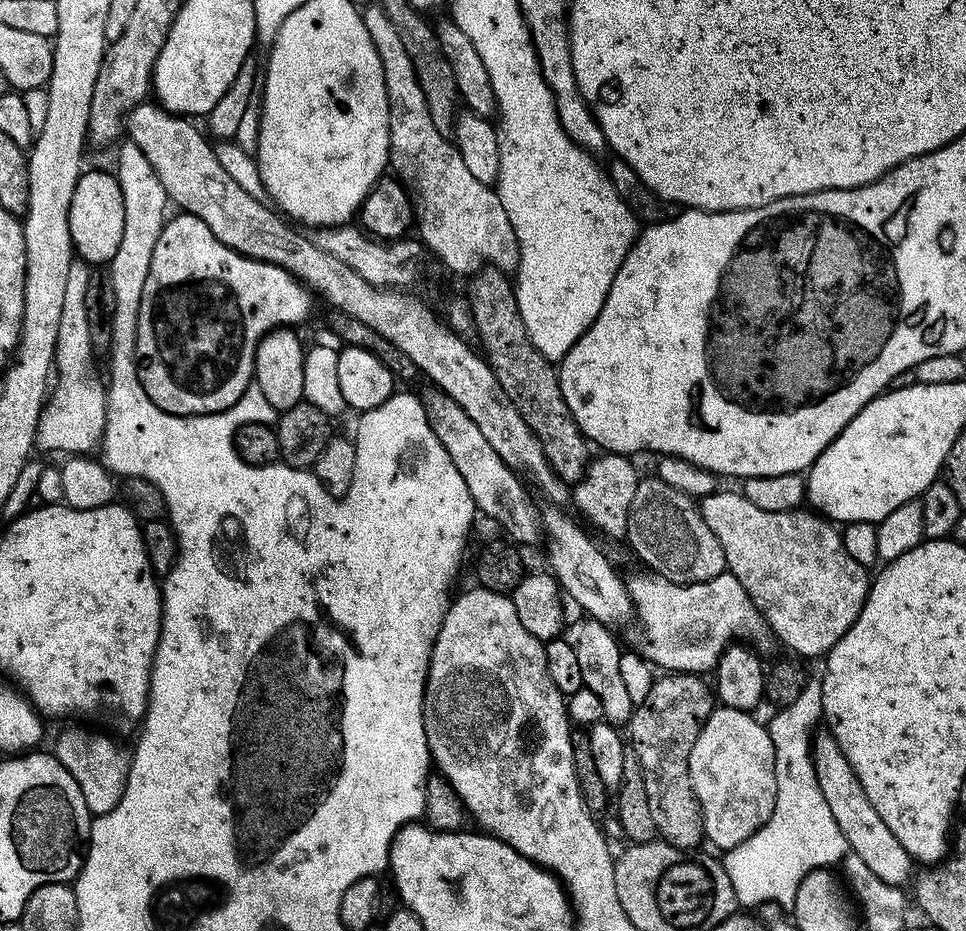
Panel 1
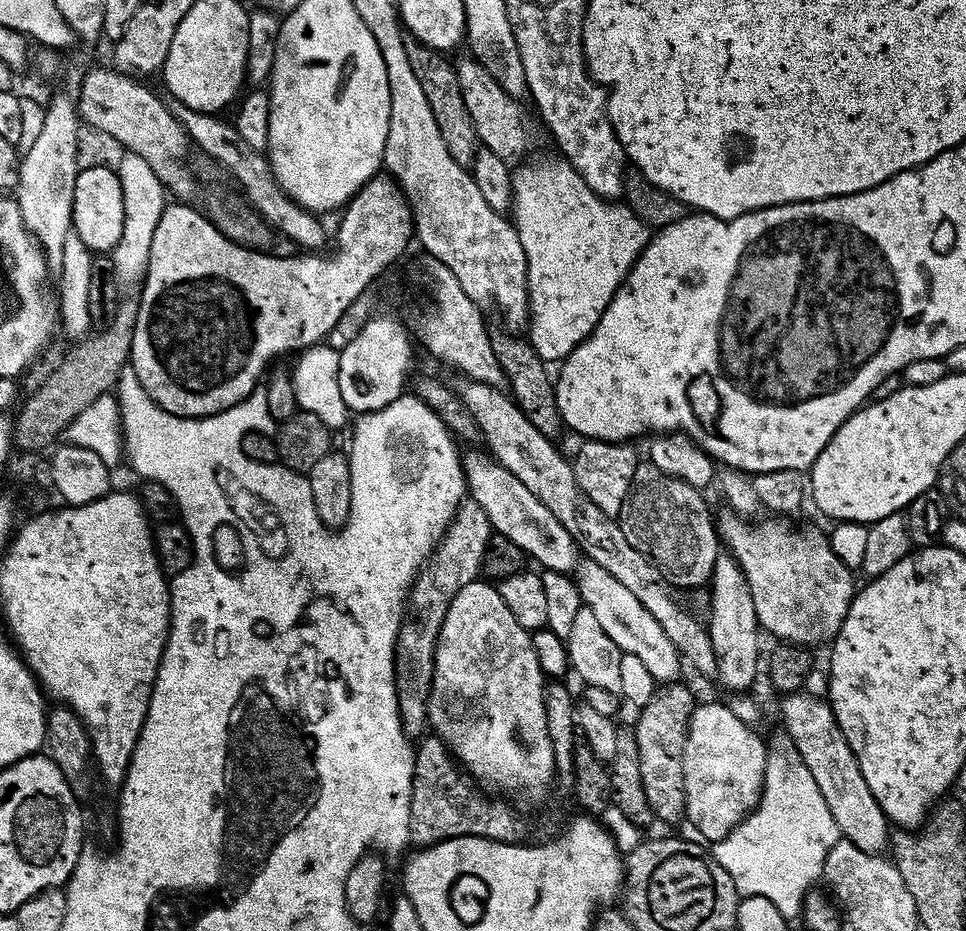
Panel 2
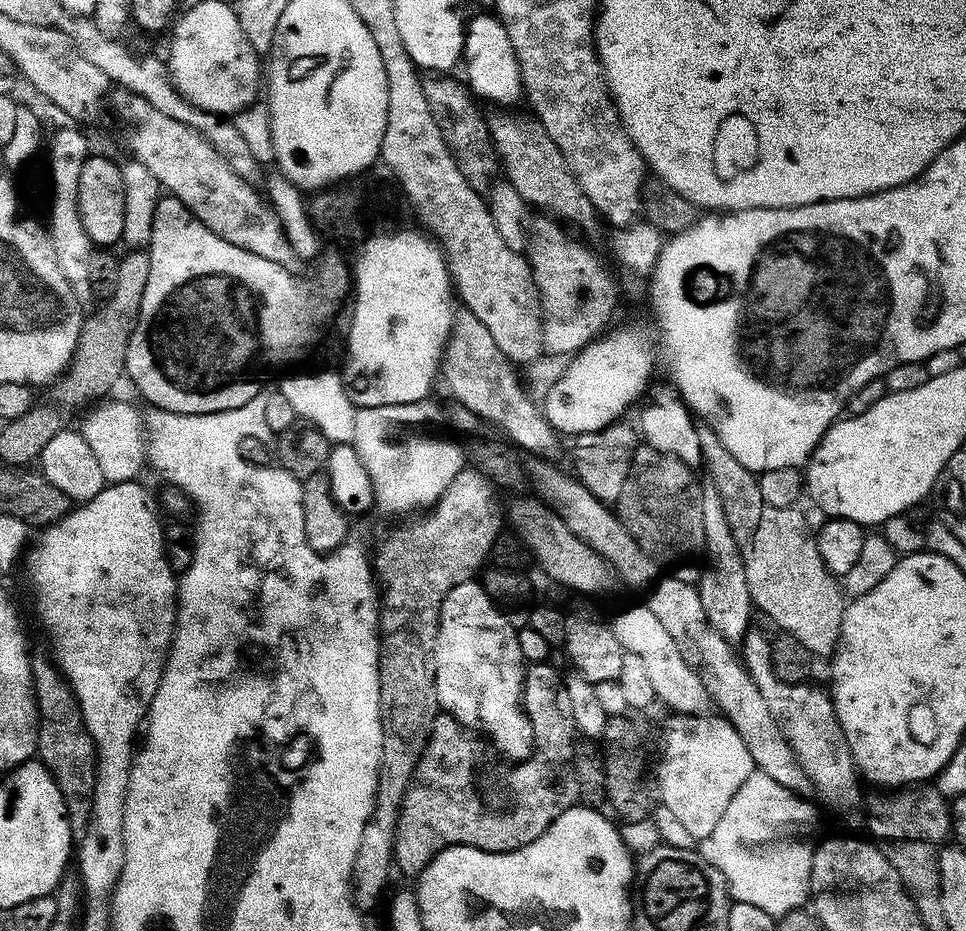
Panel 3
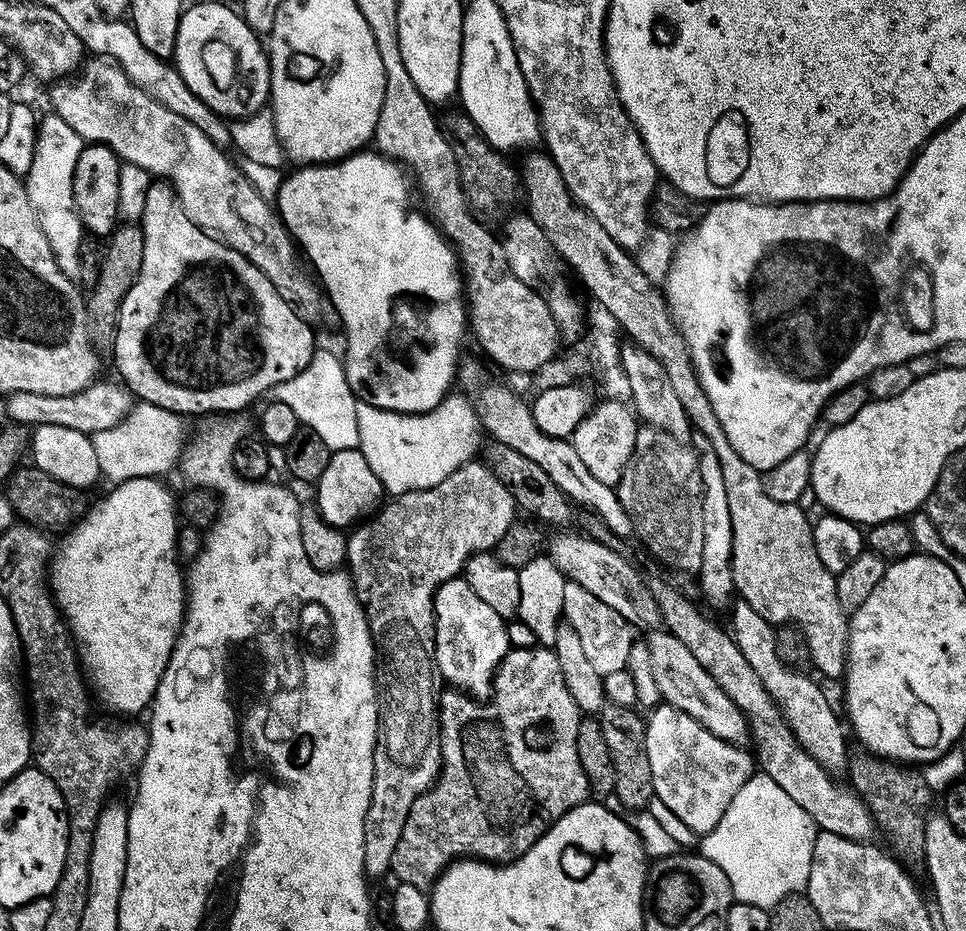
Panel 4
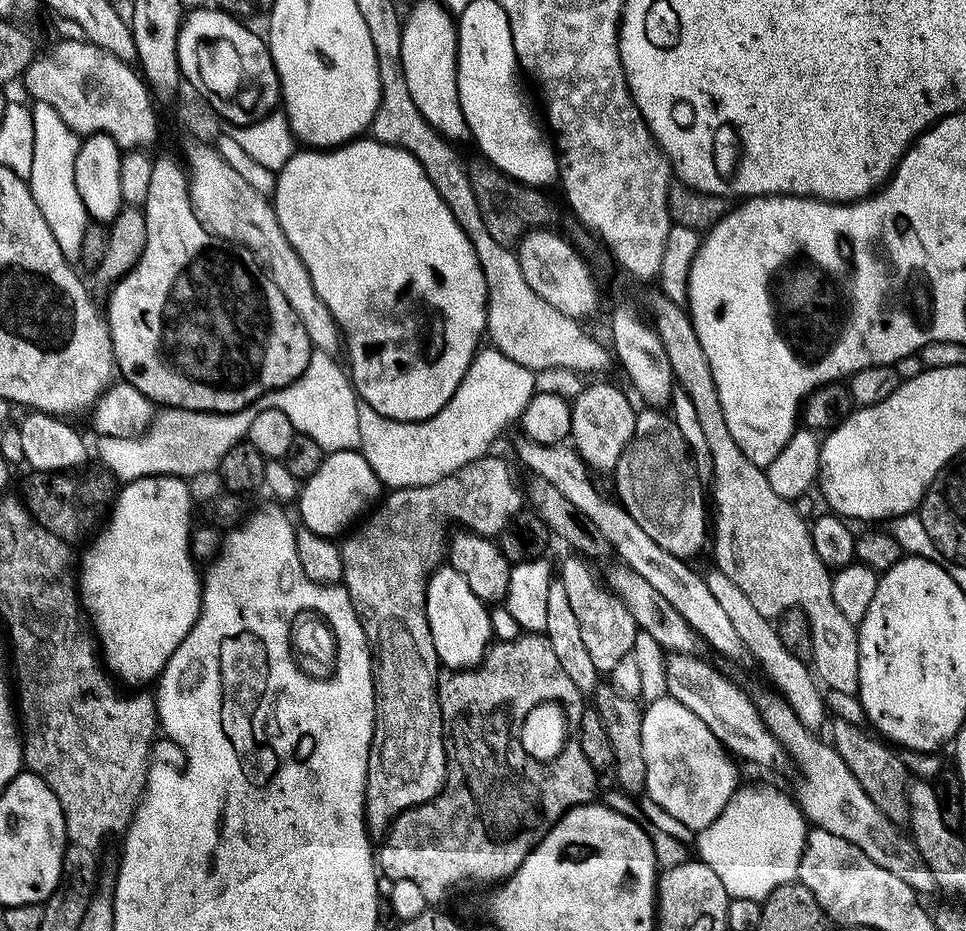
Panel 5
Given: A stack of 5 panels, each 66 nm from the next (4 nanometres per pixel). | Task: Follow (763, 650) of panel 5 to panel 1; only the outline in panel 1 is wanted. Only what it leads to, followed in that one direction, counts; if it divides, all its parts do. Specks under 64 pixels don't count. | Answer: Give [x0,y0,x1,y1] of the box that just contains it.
[812,734,914,886]

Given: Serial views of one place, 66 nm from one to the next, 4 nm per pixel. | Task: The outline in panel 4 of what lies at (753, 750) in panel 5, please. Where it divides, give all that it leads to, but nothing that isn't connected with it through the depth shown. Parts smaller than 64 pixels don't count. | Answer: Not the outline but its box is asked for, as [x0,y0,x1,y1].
[646,628,750,747]

